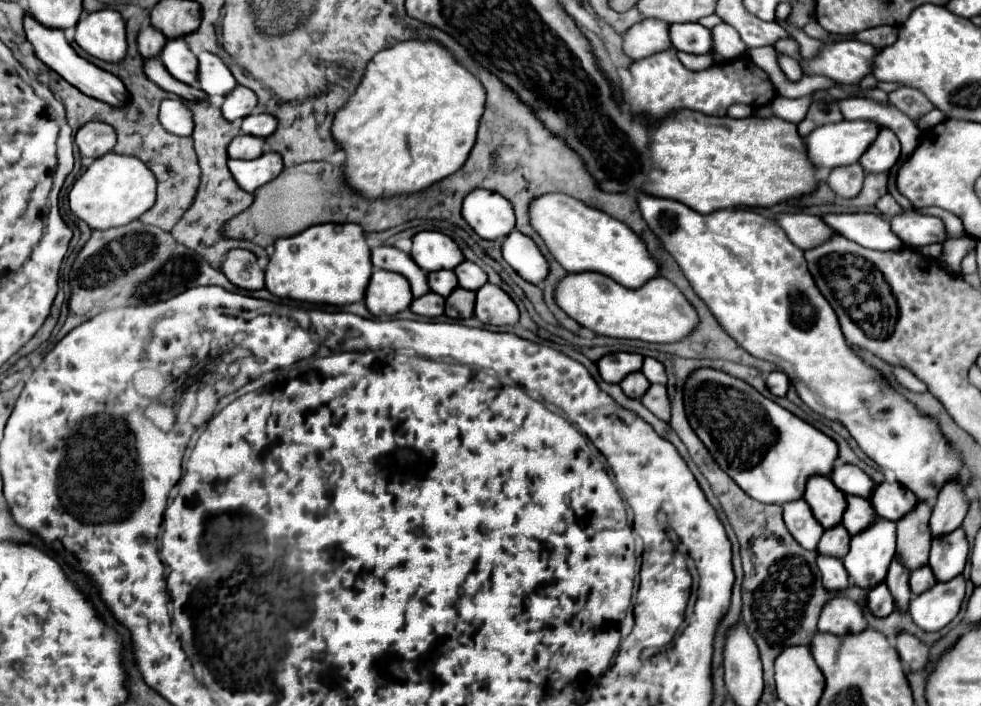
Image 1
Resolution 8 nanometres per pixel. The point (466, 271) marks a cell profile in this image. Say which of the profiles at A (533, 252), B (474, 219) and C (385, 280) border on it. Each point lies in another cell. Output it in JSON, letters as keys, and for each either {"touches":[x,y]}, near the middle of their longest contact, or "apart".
{"A":"apart","B":"apart","C":"apart"}

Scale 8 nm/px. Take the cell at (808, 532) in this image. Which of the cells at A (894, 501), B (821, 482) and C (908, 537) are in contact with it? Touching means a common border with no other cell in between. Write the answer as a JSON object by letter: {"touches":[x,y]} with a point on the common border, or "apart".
{"A":"apart","B":{"touches":[812,514]},"C":"apart"}

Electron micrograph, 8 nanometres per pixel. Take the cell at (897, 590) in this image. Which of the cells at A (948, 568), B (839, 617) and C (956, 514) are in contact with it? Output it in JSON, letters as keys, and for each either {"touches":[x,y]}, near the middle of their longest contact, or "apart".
{"A":"apart","B":"apart","C":"apart"}

